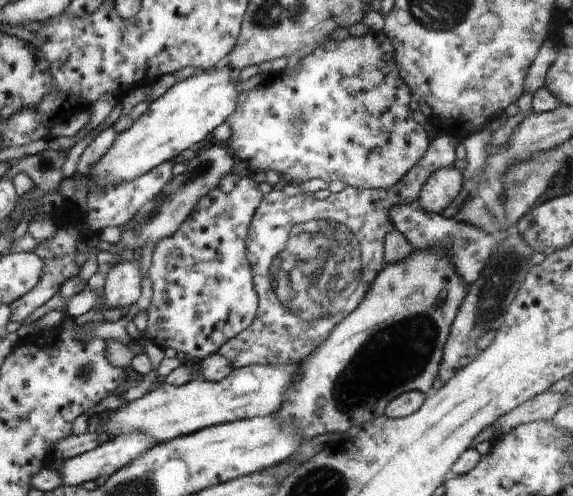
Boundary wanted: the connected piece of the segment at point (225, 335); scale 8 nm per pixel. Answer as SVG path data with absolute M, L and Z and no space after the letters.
M251 177L238 178L235 188L229 193L223 192L221 187L213 188L209 194L203 196L195 204L195 208L191 209L189 216L172 237L159 240L155 244L151 267L147 272L148 279L153 283L153 296L147 309L147 330L144 334L141 332L138 340L130 341L129 346L113 339L107 338L106 340L107 360L127 372L127 381L123 386L125 389L137 387L140 384L139 374L131 368L131 360L139 353L143 353L144 346L149 342L164 350L173 348L175 352L183 352L183 354L189 354L201 360L201 358L217 354L222 344L251 326L255 320L258 300L257 293L253 290L253 282L251 282L251 268L245 256L246 238L254 211L263 200L263 195L258 184L251 180Z

